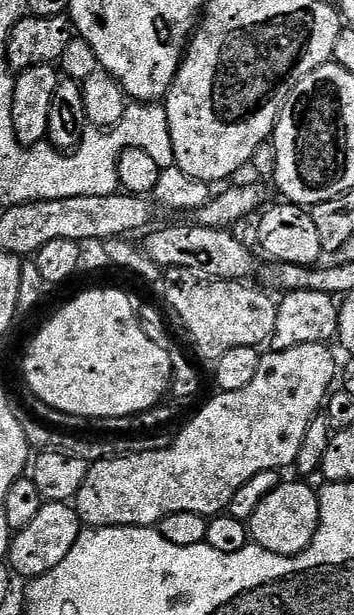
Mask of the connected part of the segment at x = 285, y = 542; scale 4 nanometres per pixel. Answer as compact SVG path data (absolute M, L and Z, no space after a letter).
M280 482L279 487L273 489L273 493L269 493L269 497L261 501L261 505L257 505L257 510L253 512L253 517L249 520L249 539L258 550L278 555L300 555L313 541L319 528L319 492L314 486L311 488L307 484L310 482L299 482L303 483Z

